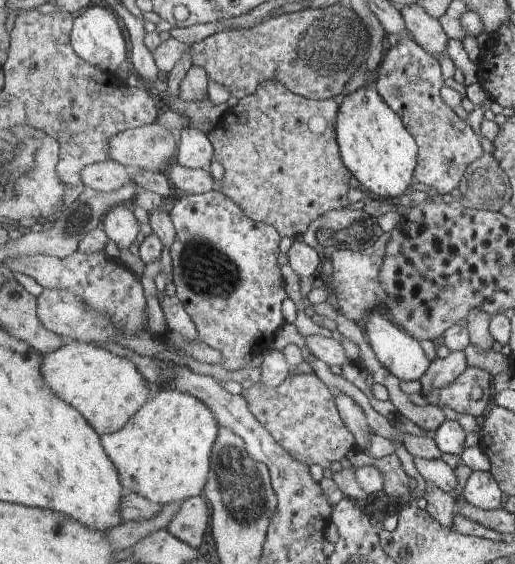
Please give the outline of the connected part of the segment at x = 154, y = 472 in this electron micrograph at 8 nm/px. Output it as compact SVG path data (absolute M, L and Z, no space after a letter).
M167 385L158 387L151 400L127 422L123 430L102 435L102 442L109 458L120 471L125 490L139 493L143 498L163 506L203 495L211 472L213 447L219 436L219 428L220 423L208 404L192 394Z

